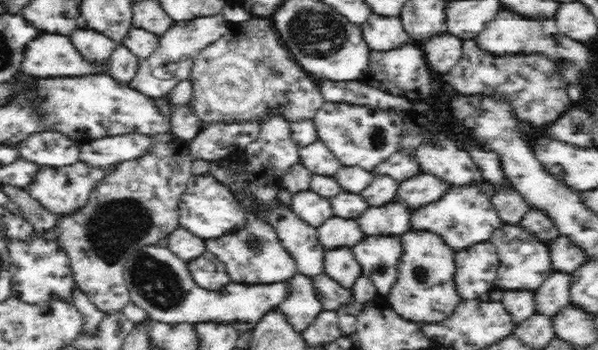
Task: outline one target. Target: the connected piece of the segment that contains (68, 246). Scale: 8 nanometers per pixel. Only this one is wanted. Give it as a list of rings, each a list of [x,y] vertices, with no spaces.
[[[172,132],[166,133],[166,135],[158,135],[158,137],[152,137],[152,142],[155,146],[150,153],[138,157],[138,159],[129,160],[123,163],[118,164],[116,171],[110,173],[106,178],[102,178],[102,181],[98,182],[98,185],[92,190],[90,194],[90,199],[84,204],[84,207],[81,207],[78,211],[72,212],[68,216],[64,216],[61,219],[62,223],[58,223],[58,244],[62,246],[68,257],[70,258],[70,265],[72,268],[72,273],[75,279],[75,284],[77,289],[80,290],[83,294],[86,294],[88,300],[90,300],[100,311],[103,311],[106,314],[111,313],[123,313],[124,307],[128,305],[131,301],[131,297],[128,291],[128,288],[125,284],[125,277],[123,276],[123,264],[126,259],[133,255],[136,249],[151,245],[158,244],[163,238],[166,238],[169,234],[172,234],[176,229],[179,229],[179,201],[182,197],[182,194],[186,191],[188,178],[187,176],[191,175],[191,160],[185,155],[186,142],[180,141]]]

